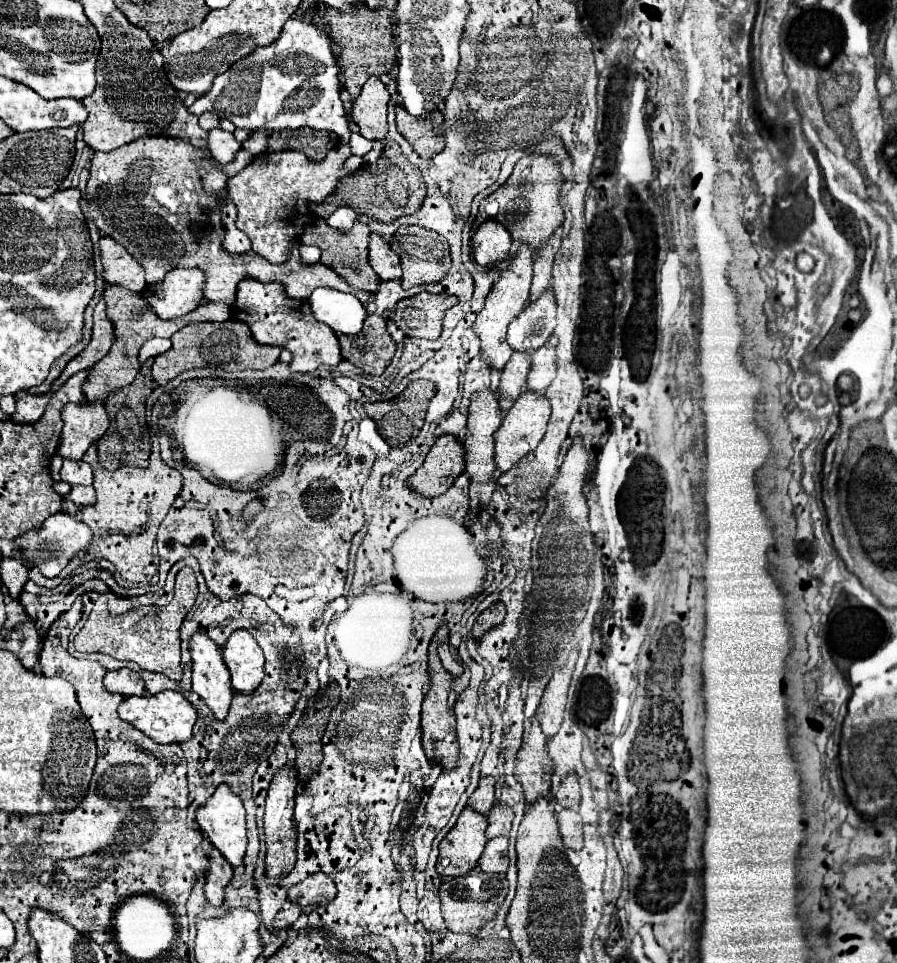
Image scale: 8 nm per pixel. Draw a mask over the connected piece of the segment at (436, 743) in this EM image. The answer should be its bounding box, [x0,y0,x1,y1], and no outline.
[421,626,469,770]

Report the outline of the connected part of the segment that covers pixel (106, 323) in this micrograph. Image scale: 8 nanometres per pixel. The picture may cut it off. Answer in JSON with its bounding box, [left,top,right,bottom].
[49,300,115,392]

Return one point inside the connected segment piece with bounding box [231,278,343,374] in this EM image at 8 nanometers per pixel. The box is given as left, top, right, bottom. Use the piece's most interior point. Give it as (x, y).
(274, 319)

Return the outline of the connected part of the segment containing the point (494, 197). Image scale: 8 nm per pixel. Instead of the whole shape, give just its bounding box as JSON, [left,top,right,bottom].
[477,154,565,256]

